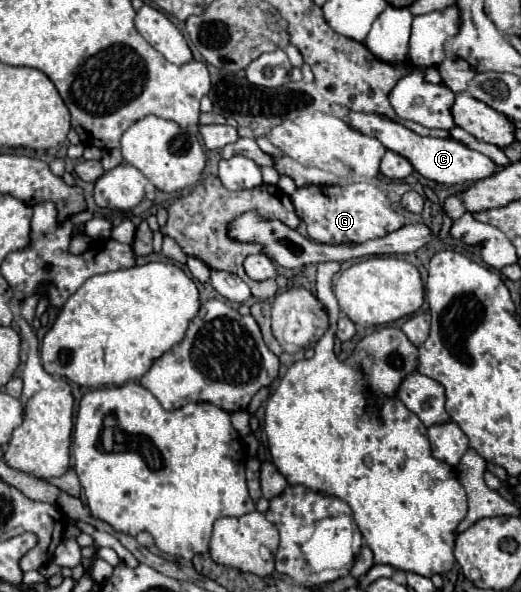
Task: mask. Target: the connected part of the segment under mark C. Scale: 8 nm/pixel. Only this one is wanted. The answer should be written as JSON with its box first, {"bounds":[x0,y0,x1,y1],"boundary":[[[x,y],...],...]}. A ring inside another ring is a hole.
{"bounds":[350,113,494,185],"boundary":[[[350,113],[350,125],[354,129],[358,129],[364,135],[370,137],[378,137],[378,141],[382,141],[382,145],[390,151],[396,151],[400,155],[404,155],[412,167],[426,179],[444,183],[444,185],[456,185],[456,183],[466,183],[466,181],[476,181],[476,179],[486,179],[494,173],[494,161],[490,161],[486,155],[482,155],[480,151],[474,151],[466,145],[462,145],[456,139],[438,139],[438,137],[422,137],[414,131],[410,131],[408,127],[390,121],[390,119],[382,119],[380,115],[372,115],[372,113]]]}

